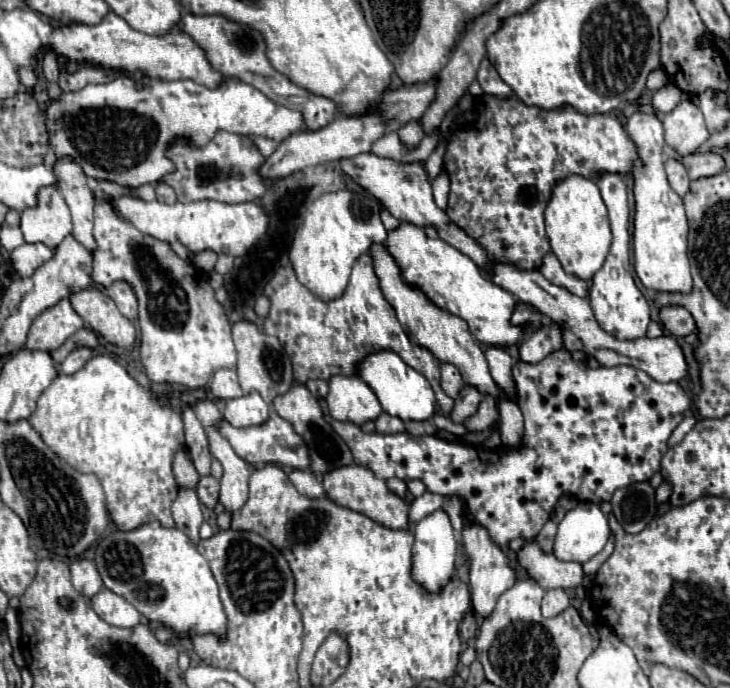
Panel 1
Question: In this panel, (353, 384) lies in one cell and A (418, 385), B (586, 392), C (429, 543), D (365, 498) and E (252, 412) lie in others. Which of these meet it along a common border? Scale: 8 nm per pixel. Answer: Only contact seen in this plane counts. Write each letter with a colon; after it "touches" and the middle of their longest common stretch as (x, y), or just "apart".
A: touches (372, 390)
B: touches (338, 419)
C: apart
D: apart
E: apart

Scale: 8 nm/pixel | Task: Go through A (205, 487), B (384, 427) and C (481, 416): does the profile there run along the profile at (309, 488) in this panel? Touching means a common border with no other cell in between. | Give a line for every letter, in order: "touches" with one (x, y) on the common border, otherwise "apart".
A: apart
B: apart
C: apart

